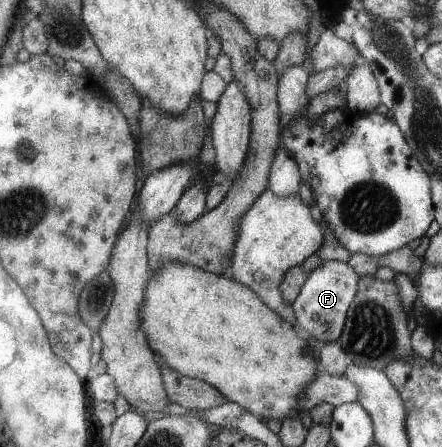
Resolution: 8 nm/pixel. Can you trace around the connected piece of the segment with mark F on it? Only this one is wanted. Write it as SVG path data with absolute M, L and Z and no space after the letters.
M325 260L319 267L308 275L308 280L302 285L300 294L292 302L295 308L296 318L299 320L297 328L305 335L316 338L320 344L326 342L336 342L343 332L348 309L350 308L354 296L358 290L359 273L351 266L350 263L342 261Z

